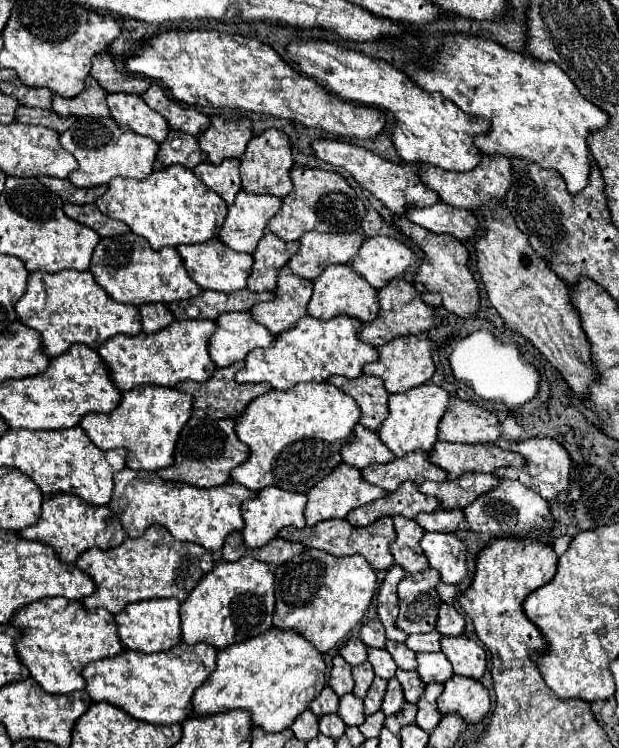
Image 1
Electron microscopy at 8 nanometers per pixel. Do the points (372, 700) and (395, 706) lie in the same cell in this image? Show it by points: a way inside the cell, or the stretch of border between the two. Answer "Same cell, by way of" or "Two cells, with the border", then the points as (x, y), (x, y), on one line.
Two cells, with the border (381, 709), (381, 704), (383, 698), (385, 697), (388, 681)

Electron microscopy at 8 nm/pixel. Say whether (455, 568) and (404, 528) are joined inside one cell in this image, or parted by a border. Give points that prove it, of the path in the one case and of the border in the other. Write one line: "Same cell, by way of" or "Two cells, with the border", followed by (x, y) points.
Two cells, with the border (424, 531), (424, 536), (421, 538), (419, 546), (421, 547), (421, 550), (423, 550), (423, 554), (427, 556), (427, 560), (429, 560), (430, 567)

